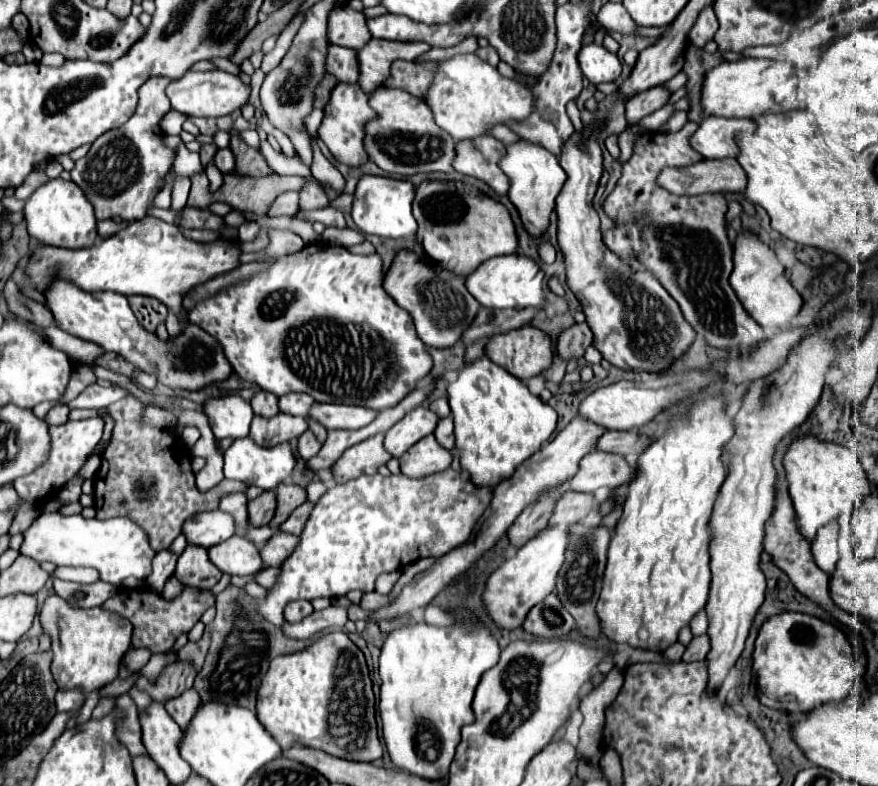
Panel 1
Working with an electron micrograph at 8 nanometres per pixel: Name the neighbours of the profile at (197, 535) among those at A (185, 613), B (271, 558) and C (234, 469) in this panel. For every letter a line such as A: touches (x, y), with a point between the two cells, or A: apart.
A: apart
B: apart
C: apart

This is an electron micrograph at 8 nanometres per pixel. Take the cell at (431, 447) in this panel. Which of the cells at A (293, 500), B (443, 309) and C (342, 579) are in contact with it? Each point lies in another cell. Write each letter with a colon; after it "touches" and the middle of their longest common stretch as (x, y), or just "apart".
A: apart
B: apart
C: touches (424, 475)

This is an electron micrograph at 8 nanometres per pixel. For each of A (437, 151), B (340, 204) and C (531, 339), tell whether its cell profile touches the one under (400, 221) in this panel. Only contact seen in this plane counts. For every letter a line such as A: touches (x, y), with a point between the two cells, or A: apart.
A: touches (399, 177)
B: touches (353, 202)
C: apart

